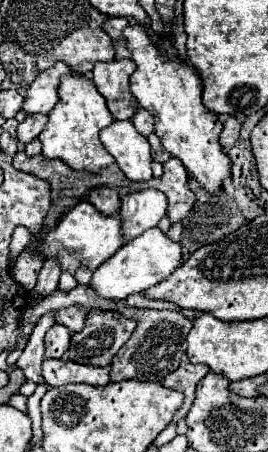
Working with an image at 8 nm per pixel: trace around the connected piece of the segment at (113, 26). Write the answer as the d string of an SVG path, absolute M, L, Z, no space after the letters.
M108 18L104 24L102 24L102 30L112 36L112 40L122 40L122 30L128 26L128 20L126 18Z

